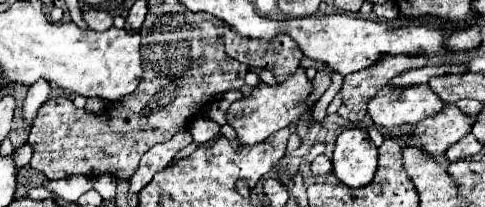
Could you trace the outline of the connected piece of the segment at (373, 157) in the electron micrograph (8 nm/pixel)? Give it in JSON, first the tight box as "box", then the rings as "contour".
{"box":[332,129,378,187],"contour":[[[344,129],[336,139],[332,157],[334,175],[348,187],[372,183],[378,167],[378,149],[362,129]]]}

